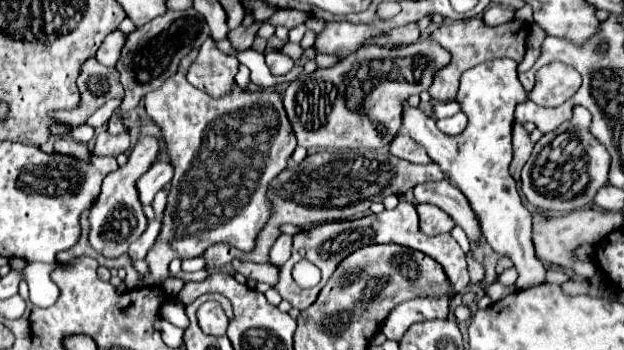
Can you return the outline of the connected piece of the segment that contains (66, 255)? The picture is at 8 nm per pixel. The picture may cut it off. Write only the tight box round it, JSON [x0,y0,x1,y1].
[58,213,98,263]

